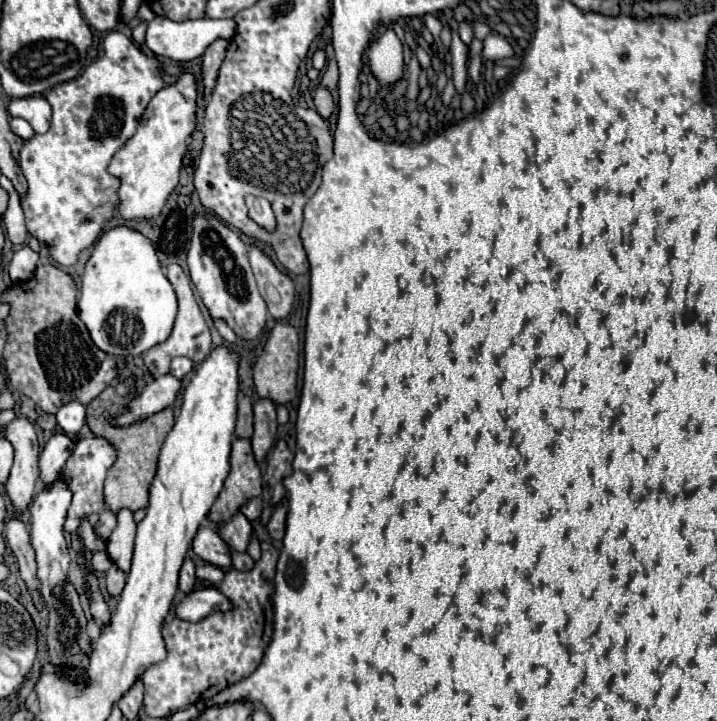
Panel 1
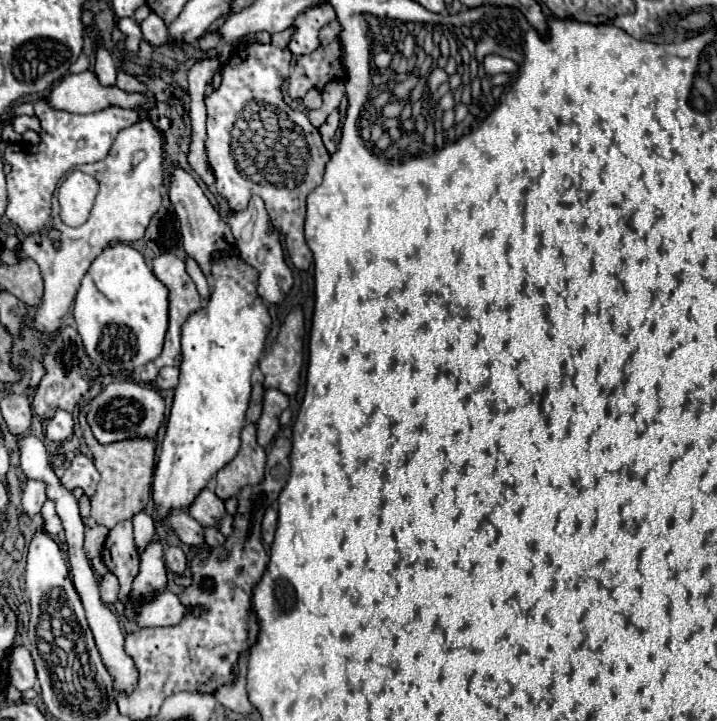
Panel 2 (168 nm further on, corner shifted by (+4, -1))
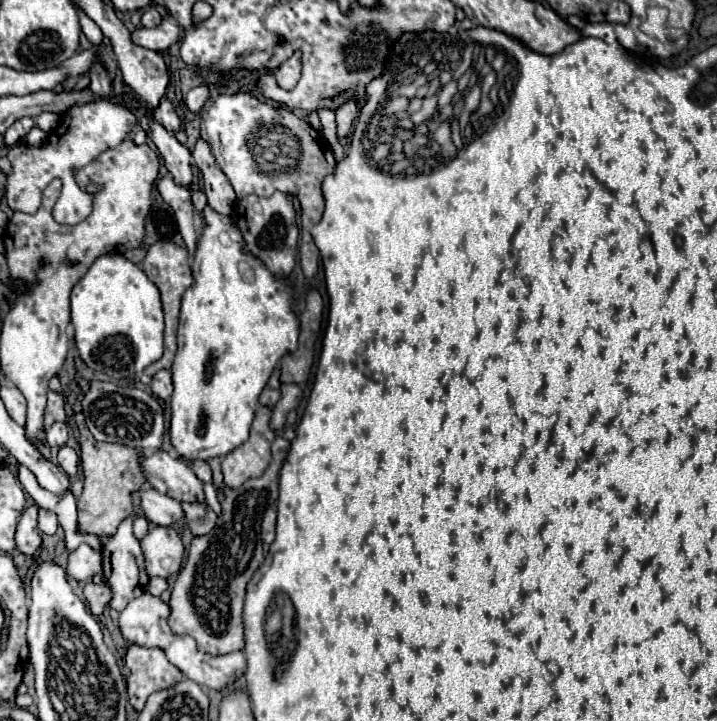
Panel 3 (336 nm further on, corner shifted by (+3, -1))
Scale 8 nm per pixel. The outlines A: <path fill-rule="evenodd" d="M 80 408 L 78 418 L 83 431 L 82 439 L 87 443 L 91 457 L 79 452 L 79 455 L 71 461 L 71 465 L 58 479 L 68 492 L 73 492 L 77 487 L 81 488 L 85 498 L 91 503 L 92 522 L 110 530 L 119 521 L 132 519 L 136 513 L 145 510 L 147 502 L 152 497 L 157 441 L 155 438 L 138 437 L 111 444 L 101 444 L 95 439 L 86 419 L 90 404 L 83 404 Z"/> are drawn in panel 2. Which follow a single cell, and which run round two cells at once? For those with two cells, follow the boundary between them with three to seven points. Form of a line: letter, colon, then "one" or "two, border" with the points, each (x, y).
A: two, border (91, 455), (99, 474), (99, 480), (94, 494), (89, 499)

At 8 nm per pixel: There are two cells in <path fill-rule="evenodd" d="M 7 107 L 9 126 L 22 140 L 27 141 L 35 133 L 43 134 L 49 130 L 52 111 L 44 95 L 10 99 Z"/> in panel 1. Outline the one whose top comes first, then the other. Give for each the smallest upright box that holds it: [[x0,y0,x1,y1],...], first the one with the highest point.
[[7,95,52,134],[9,117,35,141]]

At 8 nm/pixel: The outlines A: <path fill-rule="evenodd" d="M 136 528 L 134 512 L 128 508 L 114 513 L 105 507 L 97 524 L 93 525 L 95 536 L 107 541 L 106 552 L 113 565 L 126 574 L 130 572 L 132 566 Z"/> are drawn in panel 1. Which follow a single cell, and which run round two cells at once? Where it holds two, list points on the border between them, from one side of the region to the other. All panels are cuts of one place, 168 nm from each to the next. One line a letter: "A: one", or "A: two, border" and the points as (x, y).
A: two, border (116, 513), (116, 524), (107, 540)

